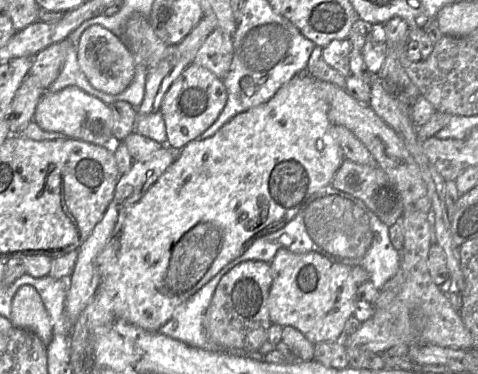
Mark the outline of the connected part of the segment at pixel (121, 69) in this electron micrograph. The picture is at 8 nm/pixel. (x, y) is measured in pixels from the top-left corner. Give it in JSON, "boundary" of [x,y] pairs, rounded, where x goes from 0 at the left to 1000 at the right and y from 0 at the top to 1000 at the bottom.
{"boundary":[[[211,67],[184,72],[159,128],[163,174],[199,238],[236,254],[257,246],[276,219],[282,198],[282,152],[262,115],[230,80]]]}

